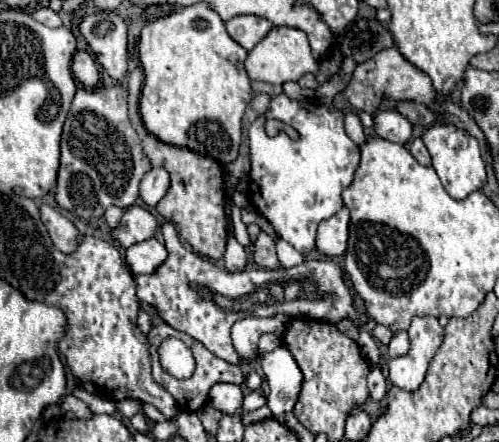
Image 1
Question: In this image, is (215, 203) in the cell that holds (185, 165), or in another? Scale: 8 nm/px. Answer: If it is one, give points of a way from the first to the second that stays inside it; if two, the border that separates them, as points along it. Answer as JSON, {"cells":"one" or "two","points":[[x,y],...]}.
{"cells":"one","points":[[203,183]]}

